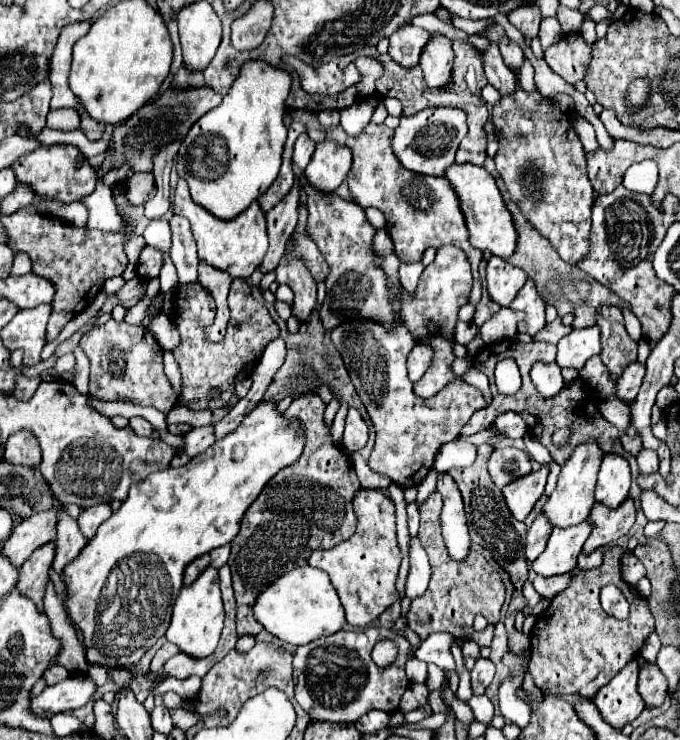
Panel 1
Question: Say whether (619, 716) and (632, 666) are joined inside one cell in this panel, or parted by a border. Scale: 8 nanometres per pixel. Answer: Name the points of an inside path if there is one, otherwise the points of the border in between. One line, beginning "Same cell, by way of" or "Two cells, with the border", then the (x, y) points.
Same cell, by way of (626, 704), (618, 689)

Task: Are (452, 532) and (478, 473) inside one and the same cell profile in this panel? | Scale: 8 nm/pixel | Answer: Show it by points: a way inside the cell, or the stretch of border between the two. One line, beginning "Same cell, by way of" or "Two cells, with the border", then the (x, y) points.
Two cells, with the border (448, 472), (448, 475), (451, 475), (452, 479), (455, 480), (456, 487), (459, 487), (460, 495), (462, 495), (470, 539), (474, 540), (474, 542)

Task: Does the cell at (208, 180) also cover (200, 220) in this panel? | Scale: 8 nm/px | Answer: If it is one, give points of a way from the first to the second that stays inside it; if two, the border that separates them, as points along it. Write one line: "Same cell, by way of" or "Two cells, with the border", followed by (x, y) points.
Two cells, with the border (181, 179), (187, 181), (191, 198), (197, 204), (201, 204), (213, 216), (217, 216), (221, 220), (229, 220)

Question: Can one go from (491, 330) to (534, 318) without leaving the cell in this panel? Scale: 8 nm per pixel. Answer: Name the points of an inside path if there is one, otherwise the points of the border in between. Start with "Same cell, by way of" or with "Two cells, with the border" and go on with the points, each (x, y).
Two cells, with the border (510, 306), (511, 308), (513, 308), (513, 310), (524, 312), (524, 319), (522, 319), (521, 322), (517, 324), (518, 333)

